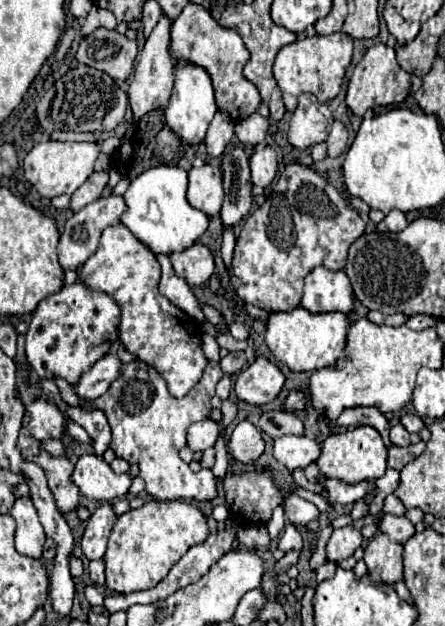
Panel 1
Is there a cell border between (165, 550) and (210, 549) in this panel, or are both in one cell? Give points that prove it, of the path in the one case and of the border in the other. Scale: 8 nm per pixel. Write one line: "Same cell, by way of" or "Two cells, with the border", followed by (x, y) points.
Two cells, with the border (115, 594), (128, 594), (156, 587), (168, 575), (170, 569), (188, 552), (190, 547), (204, 543), (211, 535)

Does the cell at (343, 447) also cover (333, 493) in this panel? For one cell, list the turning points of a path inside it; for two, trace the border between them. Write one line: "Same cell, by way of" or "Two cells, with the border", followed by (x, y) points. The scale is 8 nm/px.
Two cells, with the border (322, 477), (337, 479), (345, 484), (356, 484), (361, 483), (365, 480), (368, 480), (369, 482)

